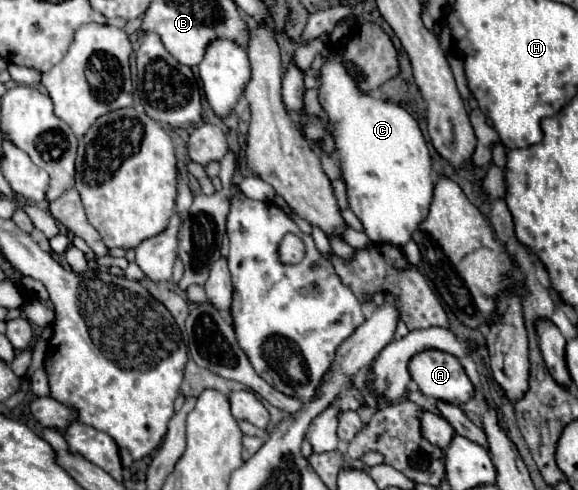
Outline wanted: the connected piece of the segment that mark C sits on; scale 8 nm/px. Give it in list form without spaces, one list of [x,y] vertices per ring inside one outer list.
[[[330,51],[328,61],[322,65],[320,103],[328,113],[328,129],[332,131],[332,139],[336,145],[334,155],[338,155],[338,161],[342,165],[342,179],[348,187],[350,209],[362,221],[366,235],[374,243],[390,243],[394,247],[404,247],[412,239],[412,233],[418,229],[418,223],[426,219],[434,193],[432,159],[416,119],[396,103],[360,93],[352,75],[346,73],[346,63],[342,61],[342,55],[338,51]]]

